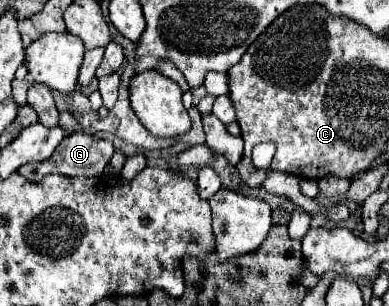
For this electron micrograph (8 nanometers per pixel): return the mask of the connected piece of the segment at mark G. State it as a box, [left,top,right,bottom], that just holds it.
[19,131,113,183]

